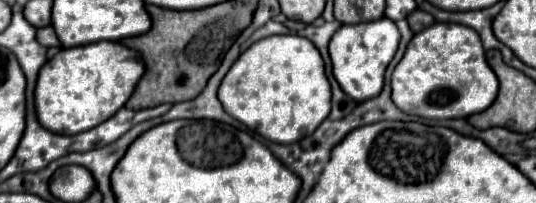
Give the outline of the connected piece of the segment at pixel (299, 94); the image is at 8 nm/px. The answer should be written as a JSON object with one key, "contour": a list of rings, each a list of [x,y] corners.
{"contour":[[[269,36],[249,46],[231,66],[219,86],[219,102],[229,116],[247,128],[261,126],[261,136],[291,144],[315,132],[327,118],[331,104],[331,90],[325,76],[319,50],[303,36]]]}

